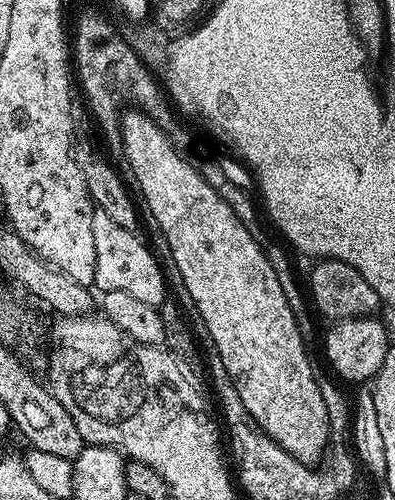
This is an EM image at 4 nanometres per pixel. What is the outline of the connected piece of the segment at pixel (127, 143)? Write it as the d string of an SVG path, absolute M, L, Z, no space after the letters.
M128 109L121 114L120 117L120 137L123 143L123 158L128 158L128 167L132 170L132 175L136 178L136 183L140 186L140 195L144 198L144 203L148 206L148 211L152 214L152 219L156 222L155 230L164 235L166 241L169 242L170 251L173 253L174 261L178 265L178 271L182 275L182 281L185 282L185 289L192 298L192 307L197 311L199 322L206 325L209 330L209 335L213 339L214 352L222 359L226 367L226 372L229 373L230 381L233 382L234 389L240 398L240 404L249 411L250 417L253 418L255 426L259 427L264 432L269 440L272 439L277 448L286 453L290 453L296 459L309 465L315 464L317 460L323 456L324 447L328 441L328 410L326 409L326 401L322 397L321 380L316 380L316 375L312 372L312 363L308 360L308 351L304 348L306 335L300 331L297 323L298 315L292 311L290 301L282 291L282 286L279 285L277 274L271 267L268 260L268 252L262 246L262 243L255 240L250 235L246 227L235 215L235 210L227 204L226 201L218 195L218 193L207 184L201 172L196 167L192 168L186 160L180 159L180 155L176 152L177 144L173 142L169 134L146 116L140 110Z

